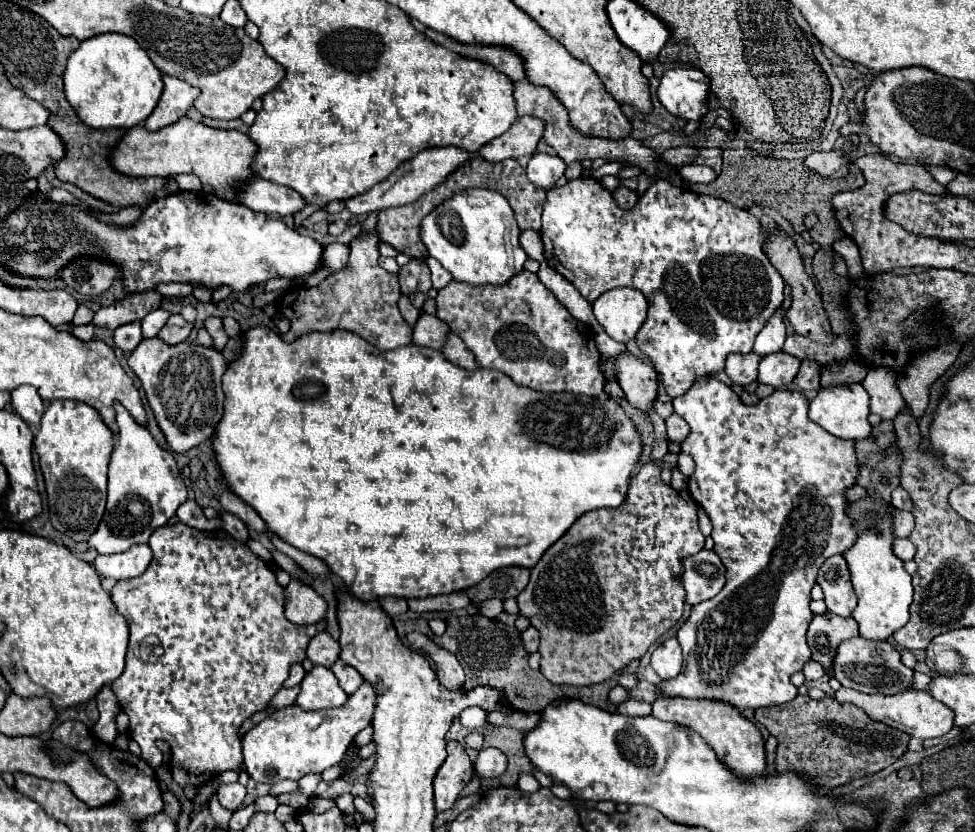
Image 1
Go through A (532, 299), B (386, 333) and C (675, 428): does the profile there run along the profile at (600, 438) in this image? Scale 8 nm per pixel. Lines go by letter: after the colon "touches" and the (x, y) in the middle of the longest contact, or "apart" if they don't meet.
A: touches (537, 389)
B: touches (348, 331)
C: apart

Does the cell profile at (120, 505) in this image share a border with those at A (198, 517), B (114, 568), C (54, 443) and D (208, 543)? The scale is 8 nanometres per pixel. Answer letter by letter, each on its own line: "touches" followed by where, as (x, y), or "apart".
A: touches (180, 505)
B: touches (124, 550)
C: touches (107, 487)
D: touches (154, 530)

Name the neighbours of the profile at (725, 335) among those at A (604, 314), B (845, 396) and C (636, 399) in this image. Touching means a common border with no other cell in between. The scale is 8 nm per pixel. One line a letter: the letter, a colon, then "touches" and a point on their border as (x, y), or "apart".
A: touches (638, 291)
B: apart
C: touches (656, 372)

